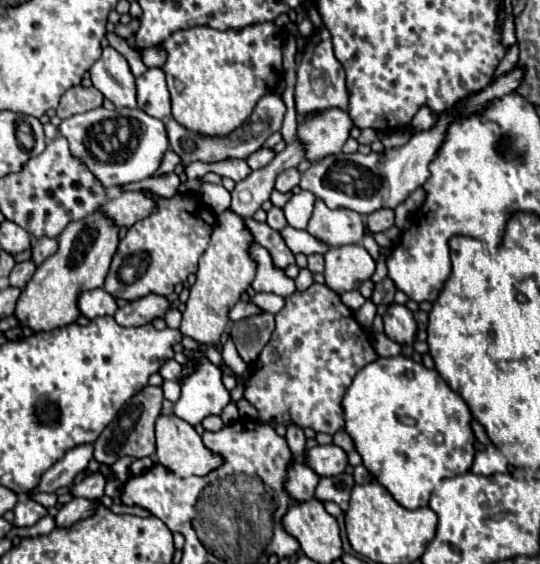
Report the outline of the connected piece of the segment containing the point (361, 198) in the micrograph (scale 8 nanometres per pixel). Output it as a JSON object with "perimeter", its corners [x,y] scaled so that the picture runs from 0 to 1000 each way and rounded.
{"perimeter":[[[950,121],[946,128],[924,135],[909,152],[902,152],[898,160],[880,167],[857,191],[850,191],[835,202],[831,199],[817,202],[809,223],[802,223],[798,230],[765,238],[750,259],[724,262],[724,266],[713,266],[706,273],[698,273],[698,270],[687,270],[687,273],[669,273],[669,270],[613,273],[606,280],[583,287],[572,301],[565,301],[557,309],[554,330],[561,337],[580,340],[609,369],[643,369],[643,372],[657,372],[665,379],[687,379],[687,376],[706,372],[706,369],[731,369],[743,358],[750,358],[757,351],[757,344],[769,340],[776,330],[783,330],[787,319],[794,316],[794,287],[806,280],[806,270],[813,266],[817,252],[824,248],[828,223],[846,206],[857,206],[869,199],[891,199],[898,191],[898,184],[909,181],[913,174],[928,174],[935,167],[954,163],[954,156],[965,149],[965,142],[969,142],[969,124]]]}

